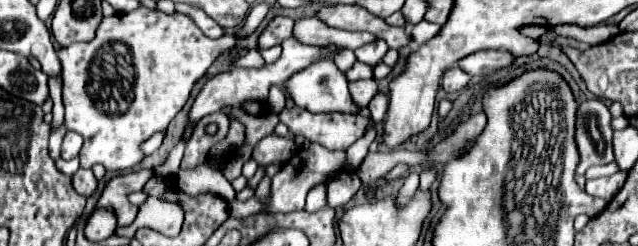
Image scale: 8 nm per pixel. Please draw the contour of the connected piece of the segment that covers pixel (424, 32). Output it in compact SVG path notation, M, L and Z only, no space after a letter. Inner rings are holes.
M421 21L421 23L413 25L413 27L411 27L413 45L415 45L415 47L423 45L425 41L433 39L433 37L435 37L439 31L441 31L441 27L439 27L439 25L435 25L435 23L427 23L427 21Z

